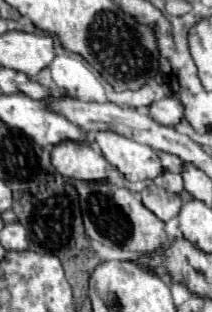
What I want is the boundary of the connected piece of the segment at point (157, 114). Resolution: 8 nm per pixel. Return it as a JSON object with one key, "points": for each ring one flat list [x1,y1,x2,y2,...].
{"points":[[165,96,149,104,149,116,165,126,175,126,183,118,183,108,181,102,173,96]]}

